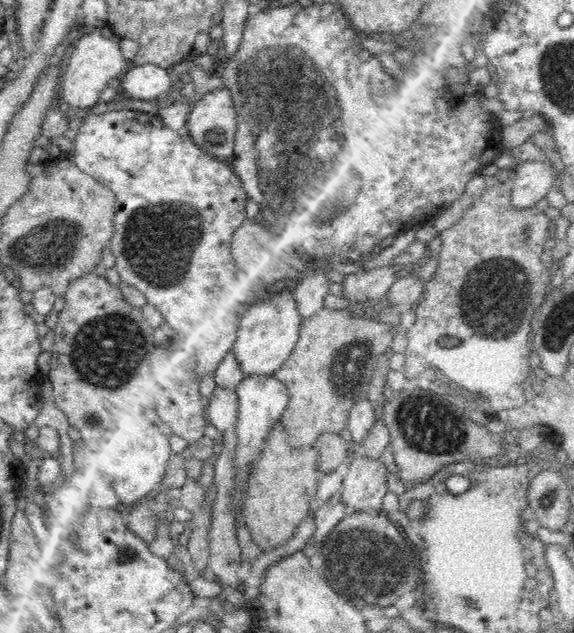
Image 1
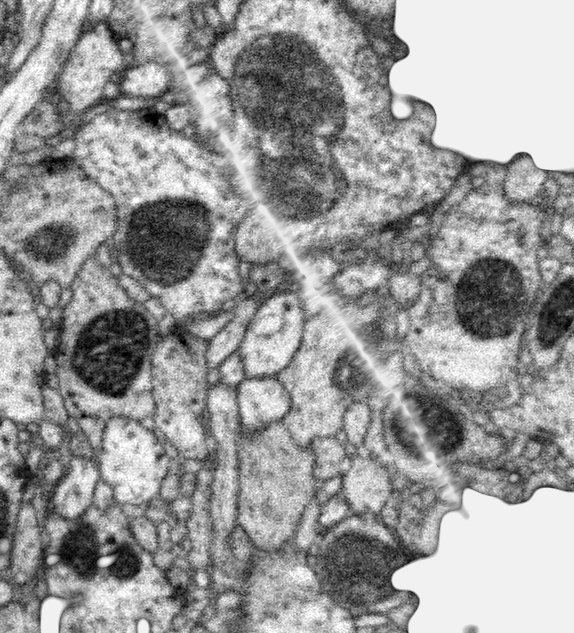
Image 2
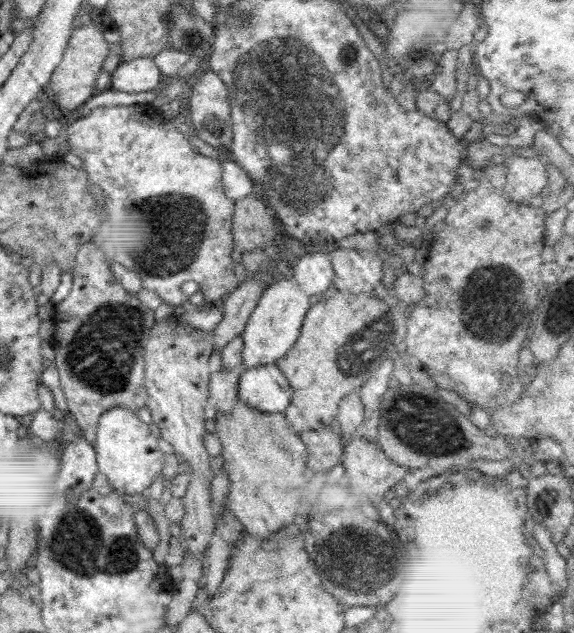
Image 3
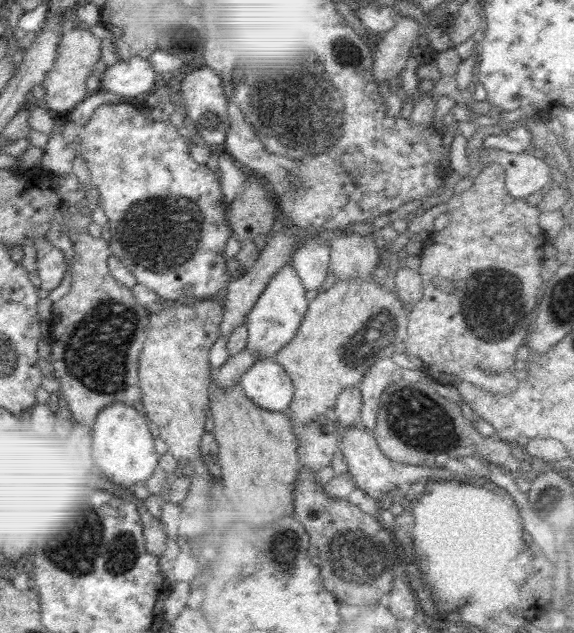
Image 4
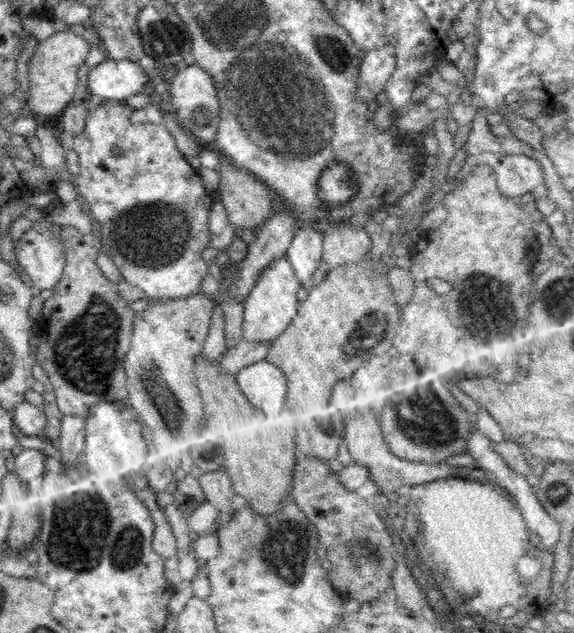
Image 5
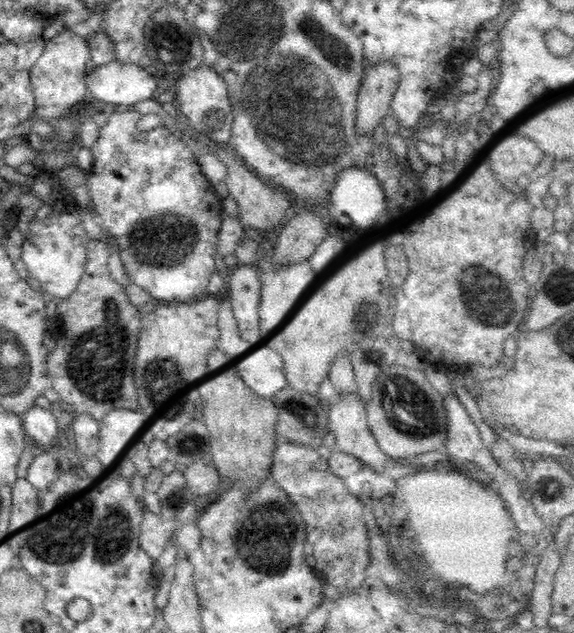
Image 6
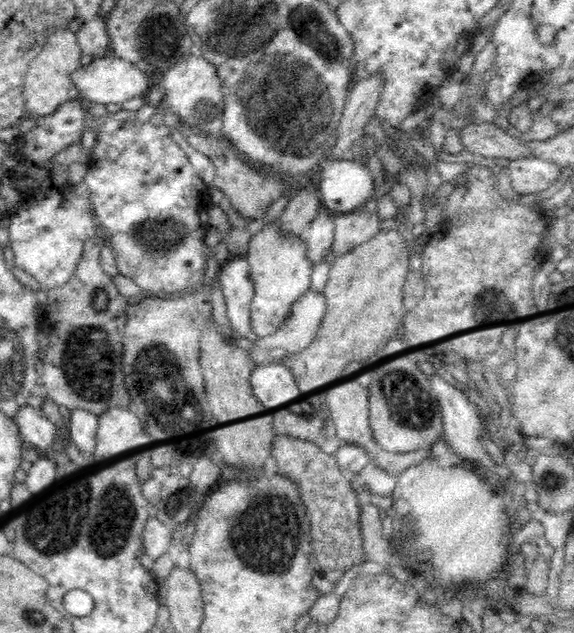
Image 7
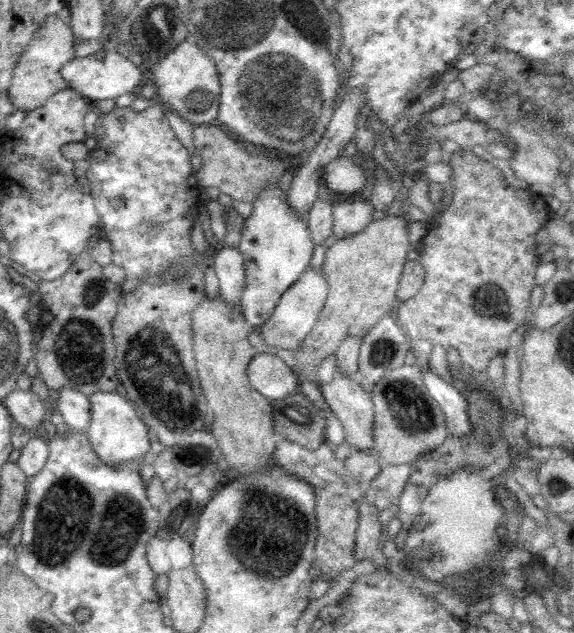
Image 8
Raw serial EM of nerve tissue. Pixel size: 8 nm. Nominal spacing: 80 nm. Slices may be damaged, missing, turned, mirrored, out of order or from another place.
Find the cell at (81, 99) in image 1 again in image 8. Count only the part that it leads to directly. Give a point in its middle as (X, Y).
(37, 76)

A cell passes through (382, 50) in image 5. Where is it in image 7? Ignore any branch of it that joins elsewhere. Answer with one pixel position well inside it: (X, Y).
(361, 106)

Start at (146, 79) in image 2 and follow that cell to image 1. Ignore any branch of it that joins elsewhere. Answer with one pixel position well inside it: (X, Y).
(149, 82)

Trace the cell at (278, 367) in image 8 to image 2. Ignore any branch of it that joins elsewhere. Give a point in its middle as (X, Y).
(264, 402)

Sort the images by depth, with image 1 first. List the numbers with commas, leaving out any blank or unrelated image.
1, 2, 3, 4, 5, 6, 7, 8

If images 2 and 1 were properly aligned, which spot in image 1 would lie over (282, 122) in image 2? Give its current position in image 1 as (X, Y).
(281, 132)

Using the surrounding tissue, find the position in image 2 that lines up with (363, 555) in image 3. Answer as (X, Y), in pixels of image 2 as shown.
(366, 560)

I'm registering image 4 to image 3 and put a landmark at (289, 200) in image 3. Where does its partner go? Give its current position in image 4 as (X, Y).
(289, 200)

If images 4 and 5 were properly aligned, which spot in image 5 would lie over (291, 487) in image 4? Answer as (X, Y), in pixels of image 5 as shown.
(298, 485)

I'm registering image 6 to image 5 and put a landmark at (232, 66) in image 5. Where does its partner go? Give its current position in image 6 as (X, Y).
(248, 75)

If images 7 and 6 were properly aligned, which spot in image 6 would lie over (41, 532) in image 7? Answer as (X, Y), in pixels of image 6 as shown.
(42, 540)

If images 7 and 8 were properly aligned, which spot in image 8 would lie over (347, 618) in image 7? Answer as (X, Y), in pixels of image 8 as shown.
(350, 626)

